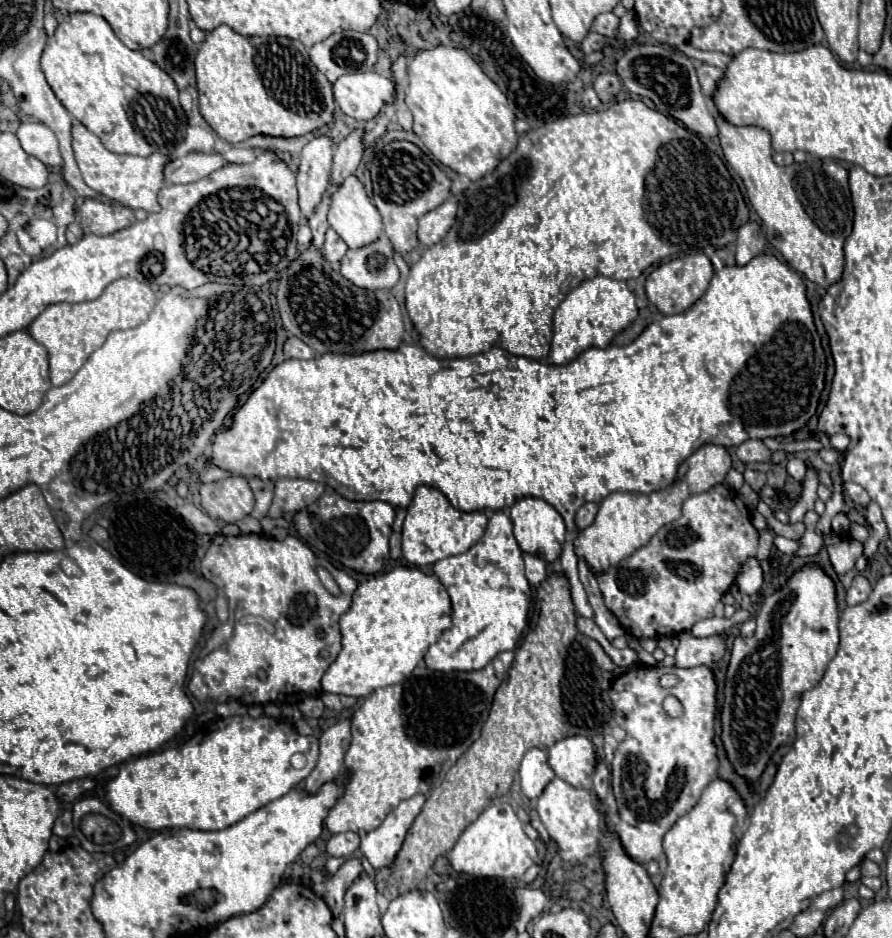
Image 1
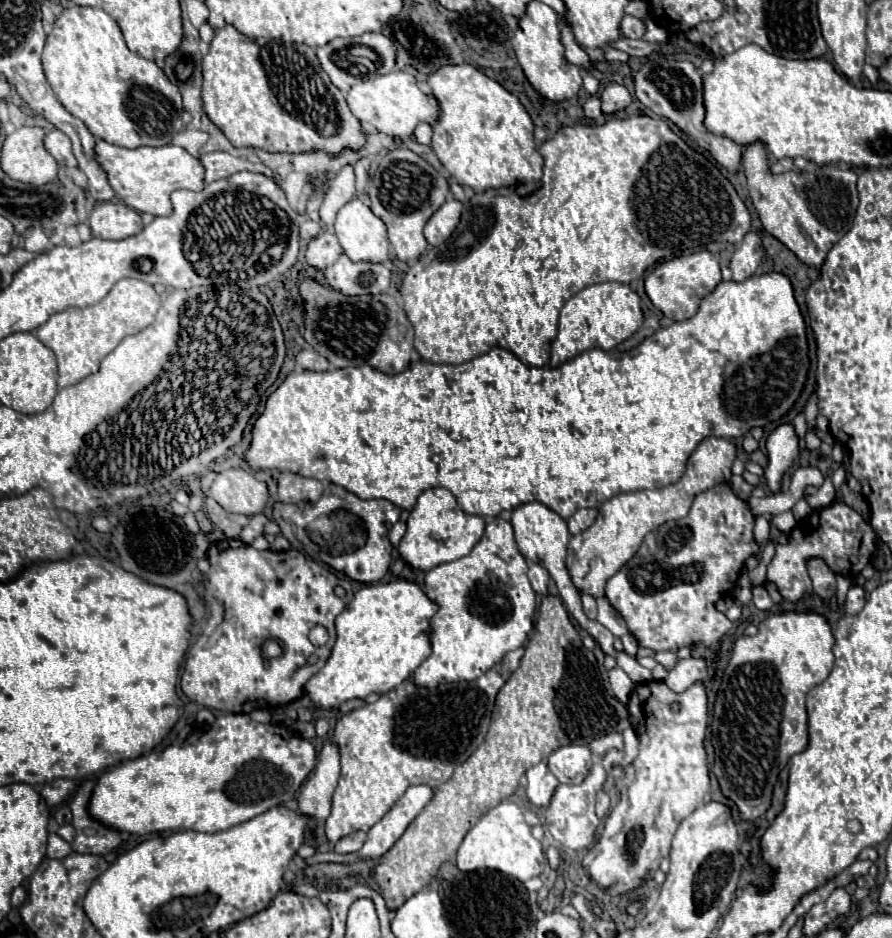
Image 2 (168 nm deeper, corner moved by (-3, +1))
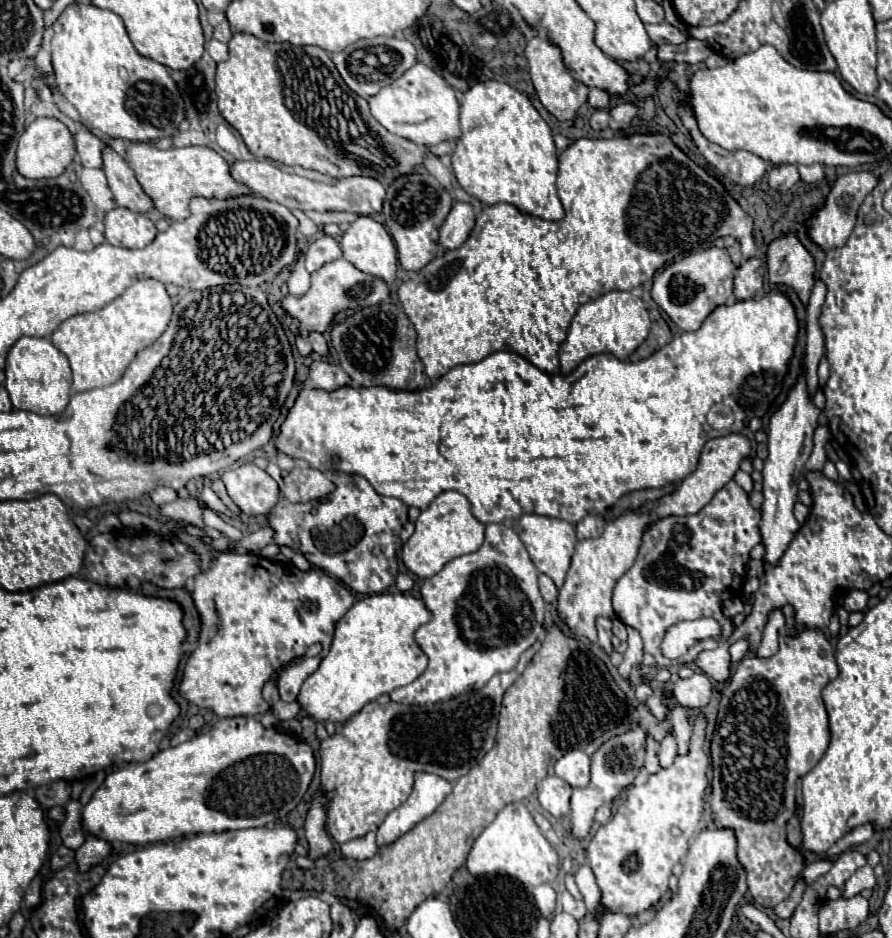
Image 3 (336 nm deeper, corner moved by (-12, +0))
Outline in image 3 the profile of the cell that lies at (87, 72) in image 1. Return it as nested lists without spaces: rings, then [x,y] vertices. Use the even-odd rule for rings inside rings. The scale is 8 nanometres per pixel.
[[[84,3],[68,5],[54,23],[52,67],[58,91],[78,109],[82,123],[108,137],[154,143],[172,137],[186,117],[168,69],[134,49],[124,21],[112,11]]]

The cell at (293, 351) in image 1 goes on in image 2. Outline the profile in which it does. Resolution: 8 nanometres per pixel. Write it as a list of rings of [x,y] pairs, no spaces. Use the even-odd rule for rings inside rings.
[[[301,350],[295,358],[297,368],[299,370],[311,370],[311,372],[327,372],[331,368],[331,364],[327,362],[327,358],[323,358],[321,354],[317,354],[315,350]]]

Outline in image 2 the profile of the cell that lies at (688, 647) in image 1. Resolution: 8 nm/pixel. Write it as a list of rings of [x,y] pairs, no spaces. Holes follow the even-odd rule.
[[[687,658],[677,662],[677,666],[667,674],[665,684],[679,694],[705,678],[707,678],[707,662],[701,658]]]

